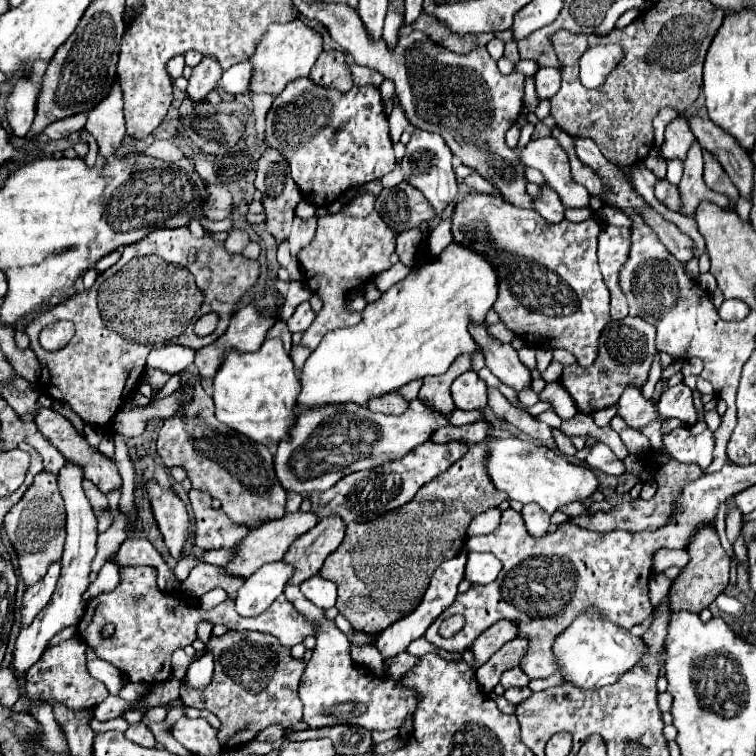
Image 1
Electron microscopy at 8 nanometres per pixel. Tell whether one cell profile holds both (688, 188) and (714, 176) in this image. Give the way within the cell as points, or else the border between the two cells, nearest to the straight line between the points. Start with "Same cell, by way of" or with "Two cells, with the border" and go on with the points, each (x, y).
Two cells, with the border (702, 149), (704, 182), (709, 189), (725, 194), (730, 198), (730, 206), (728, 208)

